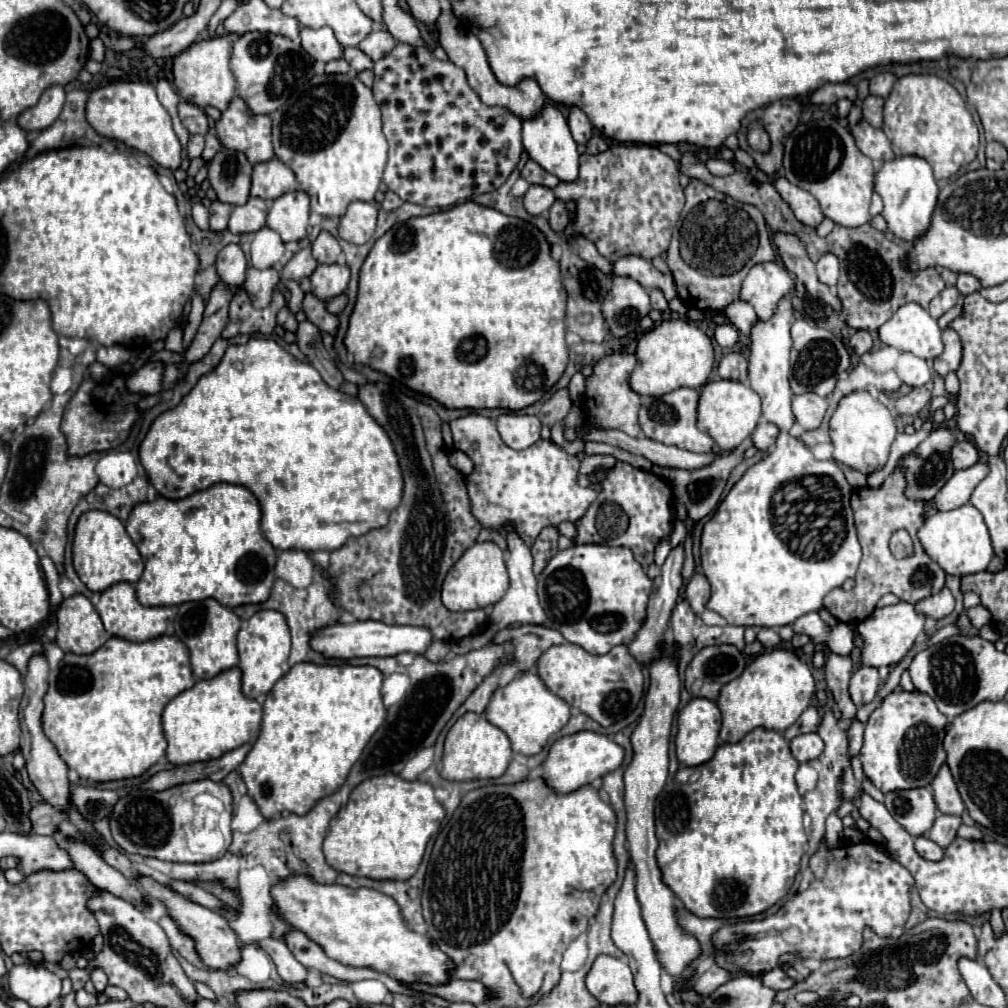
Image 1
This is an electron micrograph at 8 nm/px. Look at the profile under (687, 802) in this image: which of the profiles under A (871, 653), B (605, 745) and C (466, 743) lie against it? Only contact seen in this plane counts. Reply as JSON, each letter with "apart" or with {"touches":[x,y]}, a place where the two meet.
{"A":"apart","B":"apart","C":"apart"}

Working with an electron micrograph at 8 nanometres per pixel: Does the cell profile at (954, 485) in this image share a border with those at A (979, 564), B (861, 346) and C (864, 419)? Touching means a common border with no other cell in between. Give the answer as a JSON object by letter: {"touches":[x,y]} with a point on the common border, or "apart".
{"A":{"touches":[954,508]},"B":"apart","C":"apart"}

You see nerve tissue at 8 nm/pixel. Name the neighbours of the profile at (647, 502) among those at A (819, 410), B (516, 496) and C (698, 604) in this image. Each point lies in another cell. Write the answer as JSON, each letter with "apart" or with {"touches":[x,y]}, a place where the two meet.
{"A":"apart","B":{"touches":[588,507]},"C":"apart"}

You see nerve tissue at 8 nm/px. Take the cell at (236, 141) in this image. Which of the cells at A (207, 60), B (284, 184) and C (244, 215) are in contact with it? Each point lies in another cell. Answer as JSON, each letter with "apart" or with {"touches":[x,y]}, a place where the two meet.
{"A":{"touches":[229,102]},"B":{"touches":[264,161]},"C":"apart"}

